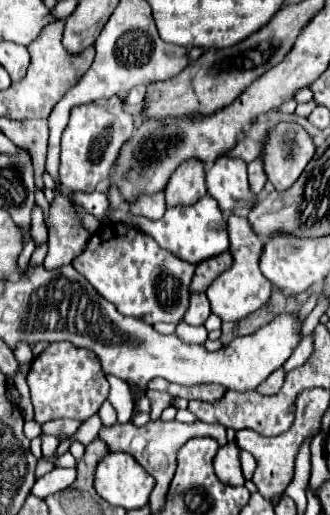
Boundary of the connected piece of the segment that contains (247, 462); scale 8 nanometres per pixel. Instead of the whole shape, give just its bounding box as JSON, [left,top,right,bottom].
[240,450,256,480]

